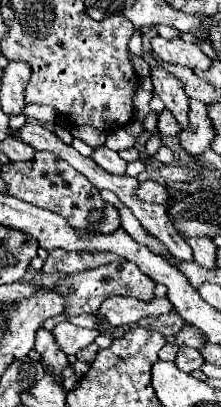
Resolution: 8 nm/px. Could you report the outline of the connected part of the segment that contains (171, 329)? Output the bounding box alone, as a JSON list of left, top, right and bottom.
[138,312,187,336]

